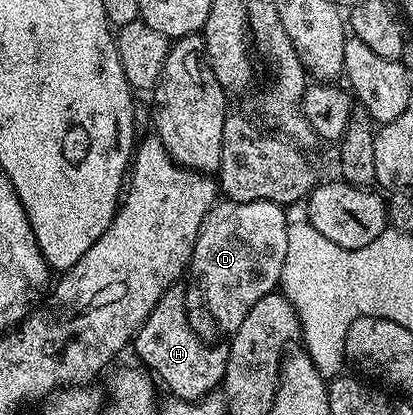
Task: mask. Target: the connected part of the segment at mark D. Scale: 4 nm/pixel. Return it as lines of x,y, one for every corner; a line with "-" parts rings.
224,200
216,203
207,213
203,225
197,235
197,243
193,247
190,276
195,276
199,289
203,292
203,301
211,312
211,317
224,329
227,335
235,333
241,327
245,315
249,315
253,303
266,293
276,292
279,276
285,267
285,247
287,246
287,226
284,206
274,205
272,201
254,201
253,203
237,203

